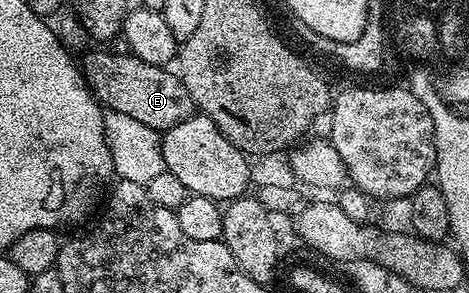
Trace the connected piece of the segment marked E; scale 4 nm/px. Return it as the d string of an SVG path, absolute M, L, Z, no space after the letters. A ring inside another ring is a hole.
M95 47L81 57L83 80L95 94L95 100L104 110L121 112L145 123L158 131L166 131L177 127L185 119L193 116L193 102L185 83L178 72L161 65L150 65L132 56L127 51L122 53L106 53L106 48Z

